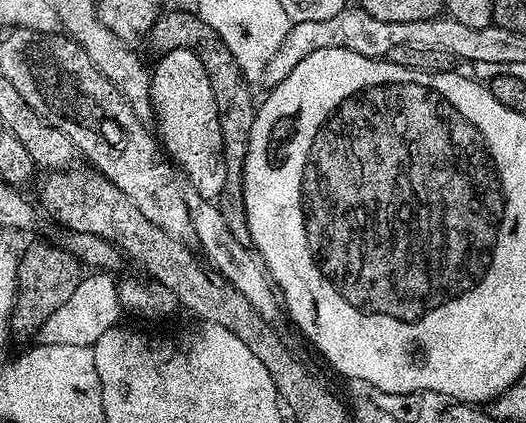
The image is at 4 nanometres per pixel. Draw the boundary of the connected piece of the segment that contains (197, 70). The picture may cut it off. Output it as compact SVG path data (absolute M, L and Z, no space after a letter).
M167 50L158 58L161 59L157 67L154 65L151 70L149 99L153 101L155 123L161 129L160 145L178 167L185 166L189 173L188 185L197 189L199 196L220 199L223 184L227 184L227 168L221 143L217 97L215 92L211 92L207 68L199 56L189 50Z

